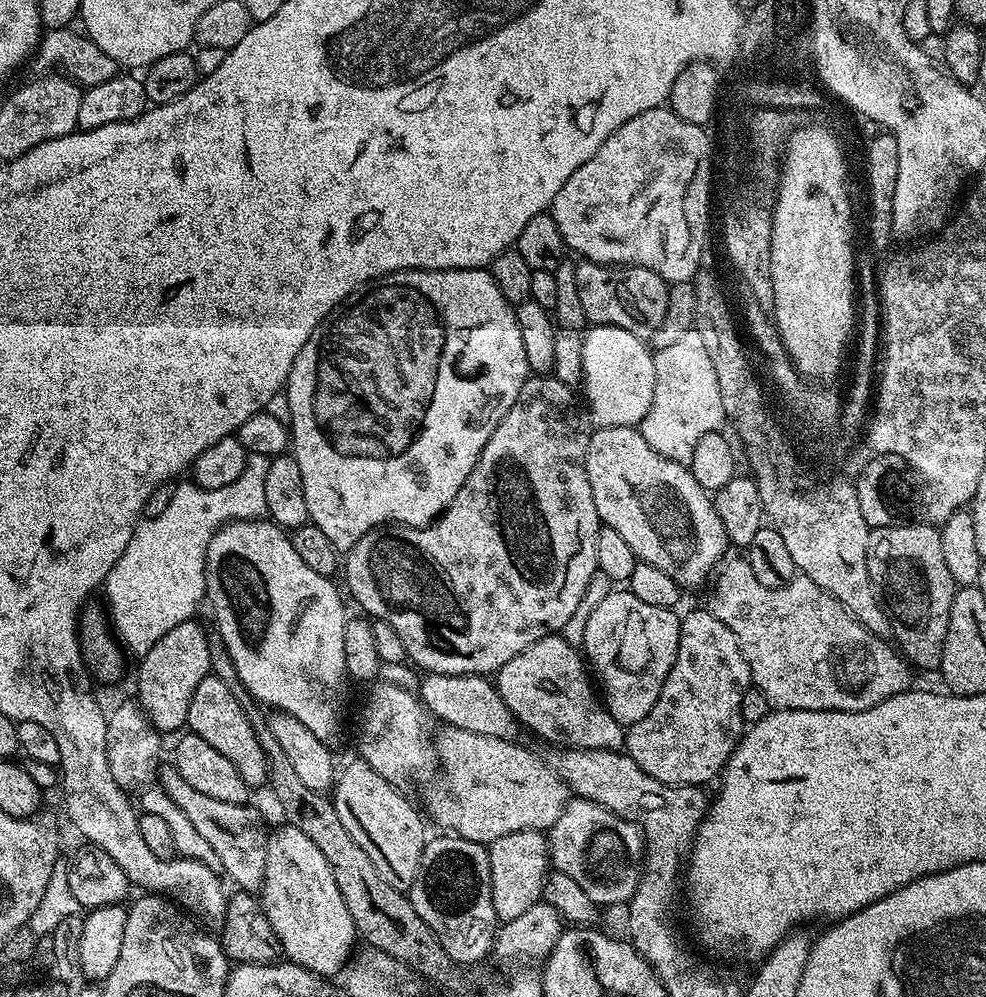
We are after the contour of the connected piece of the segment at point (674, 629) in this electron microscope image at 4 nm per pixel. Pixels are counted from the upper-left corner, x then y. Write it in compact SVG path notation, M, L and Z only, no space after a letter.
M613 590L606 598L602 598L601 604L590 614L590 622L586 622L582 652L598 684L600 679L604 707L619 724L631 726L646 718L646 714L650 714L650 706L658 702L666 674L670 674L670 666L674 666L674 658L678 654L681 617L676 614L671 608L649 606L647 602L634 598L634 594L627 590Z

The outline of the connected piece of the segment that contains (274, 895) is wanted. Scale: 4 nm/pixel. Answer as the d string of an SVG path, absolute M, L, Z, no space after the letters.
M283 827L268 837L264 883L258 899L278 938L281 953L291 963L314 974L335 977L335 972L345 971L344 963L352 952L352 943L358 940L355 922L321 850L302 830Z

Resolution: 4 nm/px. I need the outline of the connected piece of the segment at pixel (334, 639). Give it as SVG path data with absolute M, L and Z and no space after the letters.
M265 518L263 520L233 520L231 524L224 524L219 528L214 538L210 538L210 546L204 559L204 583L206 600L209 605L212 603L212 612L216 615L216 628L220 631L218 640L229 652L234 662L234 669L237 670L238 678L241 679L247 695L260 704L269 704L269 709L282 712L286 716L293 716L322 743L329 746L335 745L335 740L340 736L340 695L344 692L344 680L346 681L348 671L346 670L346 649L342 647L346 619L344 600L340 597L339 590L332 585L333 581L329 577L317 574L315 570L310 570L310 566L306 566L306 562L302 562L301 556L294 550L291 535L280 525Z

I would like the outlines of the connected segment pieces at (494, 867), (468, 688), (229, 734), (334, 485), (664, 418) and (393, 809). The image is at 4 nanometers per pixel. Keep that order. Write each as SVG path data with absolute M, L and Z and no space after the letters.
M522 830L498 838L487 845L487 850L490 858L490 898L494 898L497 921L521 917L544 895L544 880L550 871L547 835L543 831Z
M429 672L421 677L418 699L437 721L442 720L440 722L443 725L470 730L470 734L493 736L499 740L515 737L515 732L518 732L516 719L510 714L506 702L502 702L493 681L487 675L463 676Z
M211 674L204 676L194 689L194 698L190 698L186 728L191 735L202 738L208 745L214 746L218 754L225 756L248 785L263 785L268 778L267 757L256 737L257 729L252 728L242 705L234 694L230 694L229 687L225 687L221 679Z
M411 268L405 272L389 272L388 275L379 277L371 286L365 286L353 292L347 300L333 308L331 314L322 321L319 328L314 330L314 334L310 334L310 342L306 342L306 346L302 346L298 358L294 358L294 366L290 370L286 385L289 416L287 416L287 419L290 421L291 433L290 455L298 462L298 470L302 470L302 490L306 494L306 510L308 511L309 521L314 526L318 526L318 530L322 530L322 534L326 534L326 538L330 538L330 542L337 550L347 550L353 548L371 528L381 526L424 528L432 521L438 520L440 515L452 505L458 490L462 490L462 486L466 482L470 470L474 470L486 442L490 442L498 422L502 422L502 418L506 418L506 410L510 410L510 406L514 406L514 402L518 398L518 390L522 390L522 386L529 375L526 349L522 346L522 330L518 330L518 322L516 321L516 309L509 304L508 299L502 294L502 290L498 290L498 282L494 282L488 268L467 268L466 270L414 270Z
M691 328L671 346L657 349L655 362L654 399L639 430L646 442L671 461L691 463L699 438L721 431L726 422L718 376L711 364L710 354L703 344L702 334Z
M353 758L335 777L330 799L337 808L339 821L346 826L347 833L362 846L362 851L374 862L378 874L401 890L412 887L422 862L422 850L426 843L424 836L425 817L416 813L416 808L378 770L374 770L359 758Z

